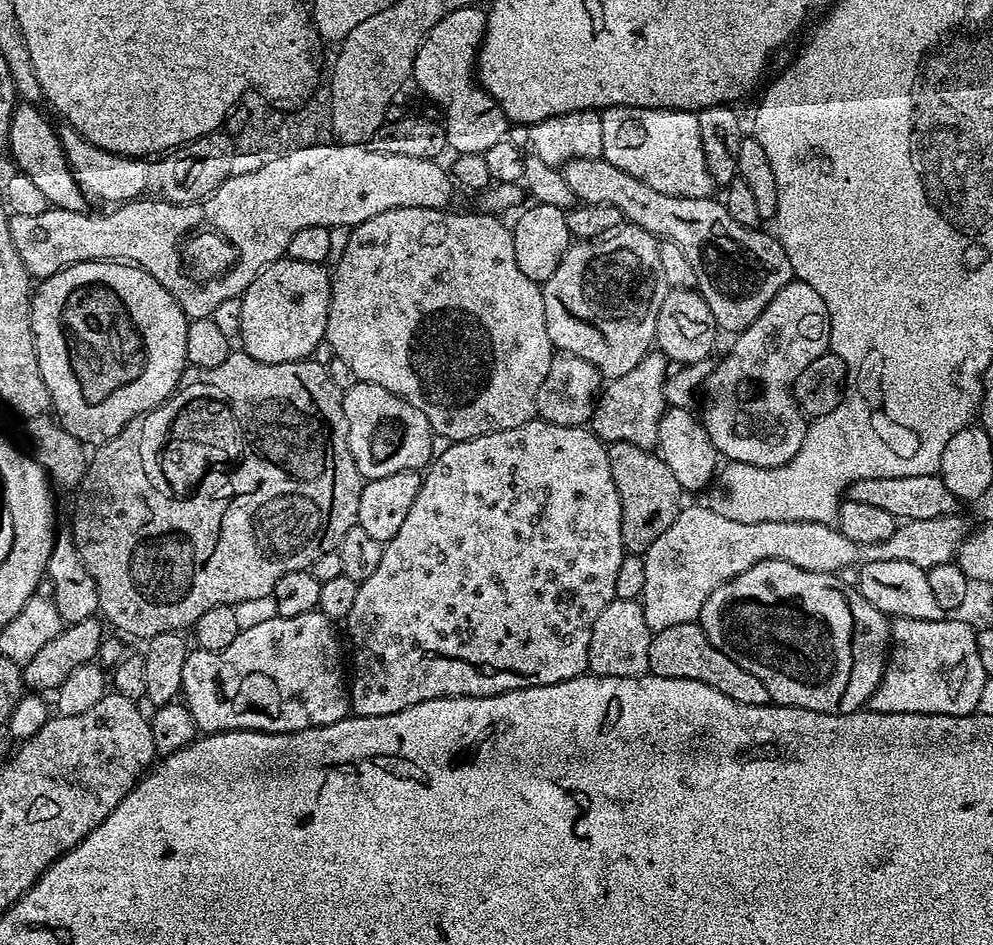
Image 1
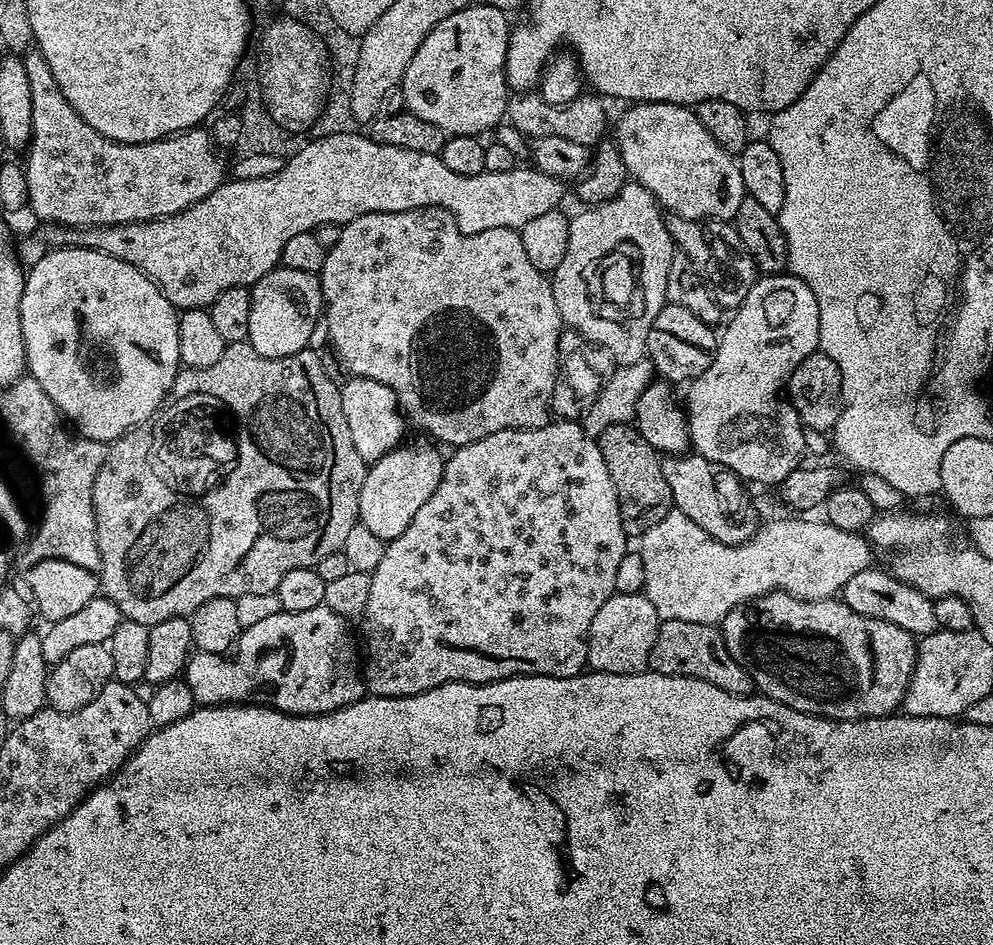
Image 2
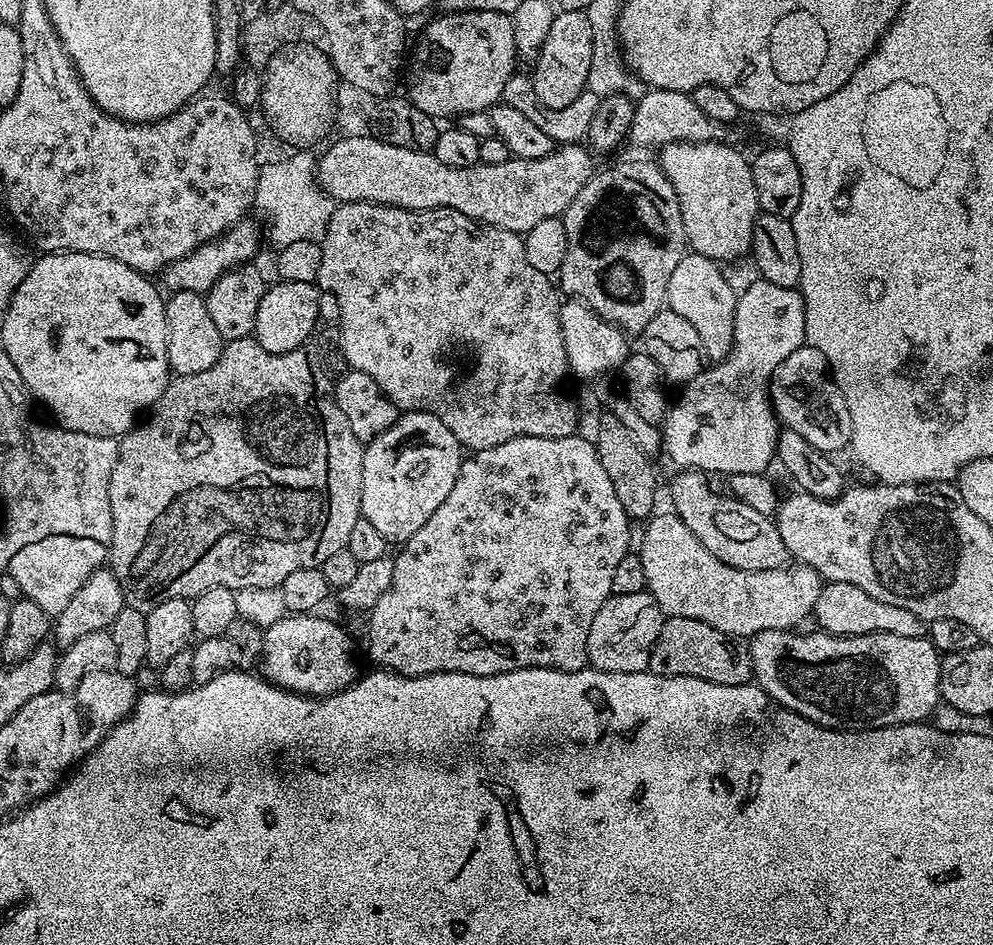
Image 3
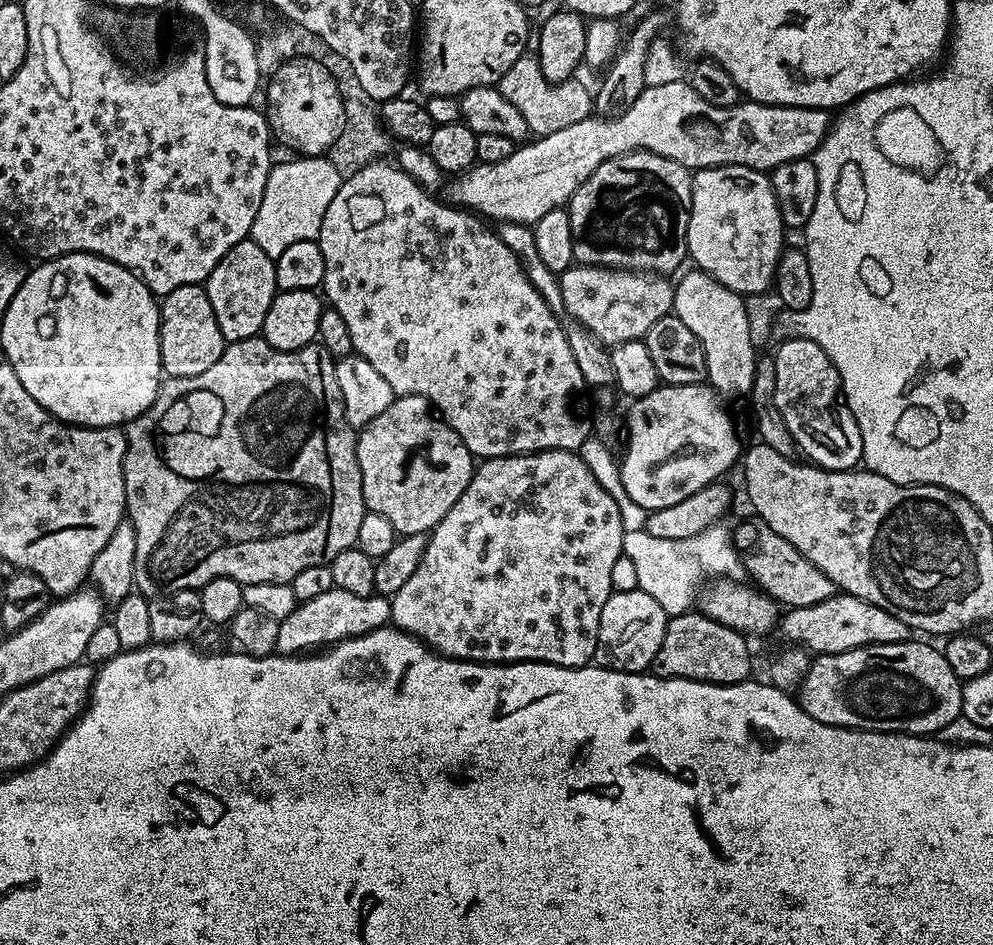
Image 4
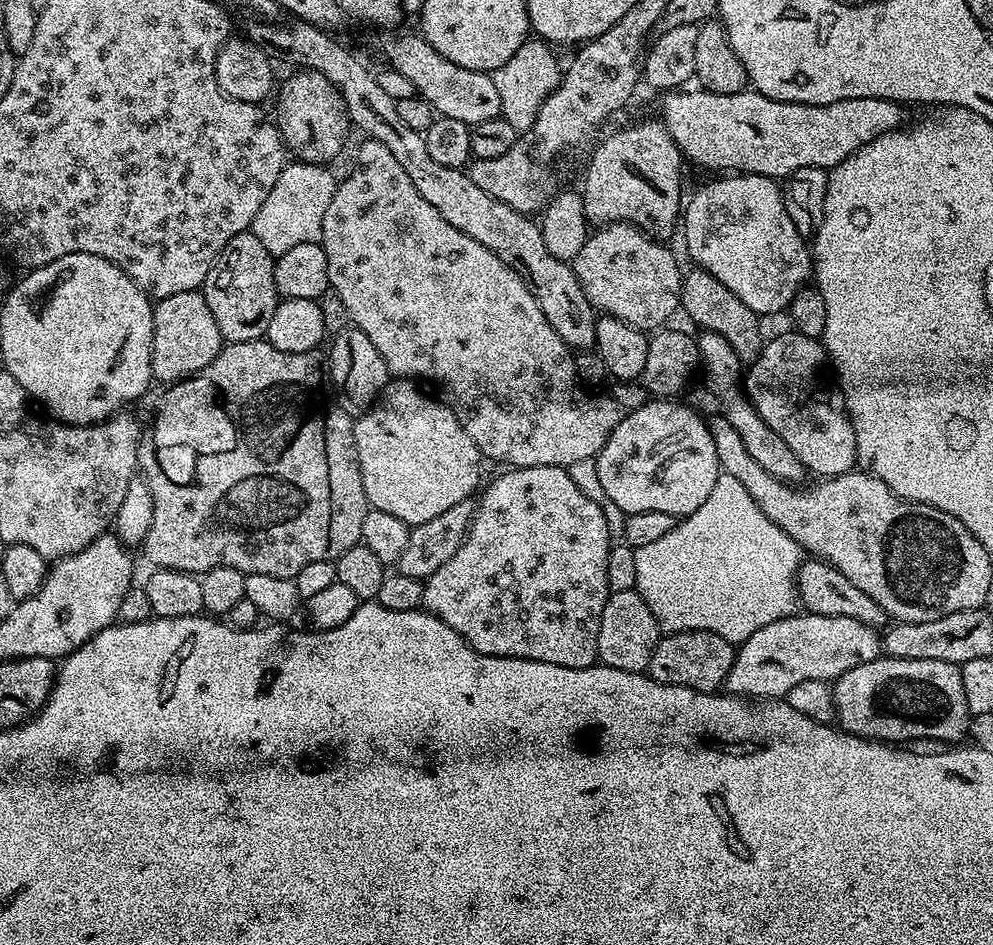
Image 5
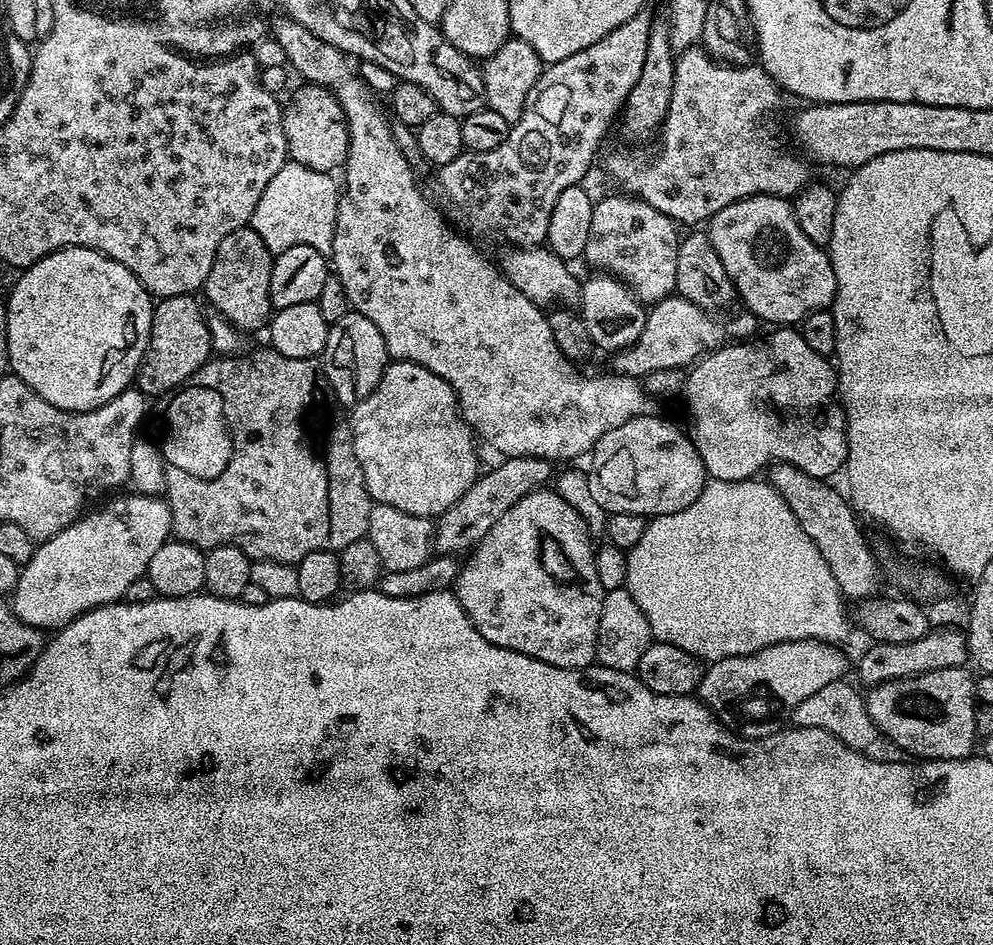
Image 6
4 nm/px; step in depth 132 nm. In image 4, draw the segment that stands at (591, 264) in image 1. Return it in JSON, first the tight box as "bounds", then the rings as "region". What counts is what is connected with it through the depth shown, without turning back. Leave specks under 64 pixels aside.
{"bounds":[566,152,692,274],"region":[[[627,152],[602,162],[566,205],[574,238],[574,261],[599,268],[624,268],[627,272],[672,274],[688,256],[688,223],[692,213],[690,169],[653,152]]]}

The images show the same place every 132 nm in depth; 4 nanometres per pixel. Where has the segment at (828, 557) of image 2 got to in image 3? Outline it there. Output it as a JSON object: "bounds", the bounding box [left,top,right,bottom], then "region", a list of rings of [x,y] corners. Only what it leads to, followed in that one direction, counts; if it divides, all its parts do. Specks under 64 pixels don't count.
{"bounds":[638,510,822,638],"region":[[[667,510],[659,516],[653,515],[643,525],[644,541],[638,547],[638,554],[642,558],[642,566],[646,570],[646,591],[658,602],[661,612],[665,617],[677,616],[678,618],[698,618],[698,622],[706,622],[727,636],[733,638],[751,638],[762,630],[789,630],[800,626],[804,619],[811,617],[816,610],[816,603],[822,587],[822,579],[808,564],[801,562],[791,566],[775,568],[774,570],[738,570],[734,566],[726,566],[694,534],[690,534],[690,526],[682,522],[682,518],[675,511]]]}

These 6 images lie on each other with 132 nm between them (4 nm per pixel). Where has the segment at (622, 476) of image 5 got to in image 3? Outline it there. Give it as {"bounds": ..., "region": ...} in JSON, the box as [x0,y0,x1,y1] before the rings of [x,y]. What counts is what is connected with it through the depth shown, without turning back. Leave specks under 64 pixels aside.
{"bounds":[662,279,806,476],"region":[[[757,279],[757,284],[749,286],[745,292],[741,291],[736,297],[736,313],[734,314],[734,342],[732,349],[726,359],[713,363],[711,366],[705,367],[703,372],[699,372],[695,378],[683,385],[680,401],[673,403],[668,409],[668,415],[664,418],[662,425],[662,444],[666,449],[666,456],[673,460],[674,463],[680,464],[681,469],[695,470],[705,474],[713,474],[712,472],[724,472],[728,476],[734,474],[754,474],[755,472],[764,472],[768,463],[773,463],[776,454],[776,439],[780,436],[780,428],[778,427],[778,417],[773,409],[770,399],[770,385],[774,370],[778,370],[778,366],[782,366],[782,362],[786,362],[786,358],[790,358],[790,354],[794,354],[794,350],[805,347],[806,341],[806,310],[804,309],[804,297],[799,291],[786,286],[774,286],[768,280]]]}

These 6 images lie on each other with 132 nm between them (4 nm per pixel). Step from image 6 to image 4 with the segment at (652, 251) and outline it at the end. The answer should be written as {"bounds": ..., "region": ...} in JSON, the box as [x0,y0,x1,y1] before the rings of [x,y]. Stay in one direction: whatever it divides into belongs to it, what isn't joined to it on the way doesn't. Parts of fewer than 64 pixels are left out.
{"bounds":[559,263,673,346],"region":[[[573,263],[572,267],[559,273],[559,278],[564,312],[572,315],[571,319],[575,323],[590,330],[590,334],[594,334],[594,338],[602,341],[606,346],[615,346],[631,340],[643,340],[650,326],[658,322],[658,318],[672,312],[673,281],[654,272],[627,272],[624,268],[599,268],[593,264]]]}

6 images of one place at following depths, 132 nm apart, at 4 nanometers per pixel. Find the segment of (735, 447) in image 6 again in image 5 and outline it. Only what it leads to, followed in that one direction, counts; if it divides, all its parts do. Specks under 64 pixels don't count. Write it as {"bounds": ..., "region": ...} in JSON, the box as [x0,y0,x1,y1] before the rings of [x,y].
{"bounds":[742,330,856,478],"region":[[[787,330],[765,343],[760,357],[747,365],[742,387],[756,412],[794,450],[794,454],[809,473],[817,472],[820,478],[841,476],[843,472],[853,471],[856,464],[856,443],[854,442],[854,426],[848,417],[848,409],[844,407],[844,398],[837,385],[830,379],[830,361],[828,353],[820,340],[812,340],[795,330]]]}

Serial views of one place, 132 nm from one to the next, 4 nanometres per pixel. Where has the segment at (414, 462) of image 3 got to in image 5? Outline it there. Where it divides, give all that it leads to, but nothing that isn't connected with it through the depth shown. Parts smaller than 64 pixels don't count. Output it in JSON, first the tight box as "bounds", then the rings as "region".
{"bounds":[352,378,482,526],"region":[[[412,378],[393,379],[377,396],[376,401],[355,417],[352,426],[362,486],[366,490],[369,505],[378,510],[386,510],[386,514],[394,514],[394,518],[402,518],[402,522],[410,526],[430,522],[430,518],[446,514],[450,506],[469,499],[473,495],[471,492],[475,493],[482,484],[482,457],[478,446],[470,442],[470,434],[462,430],[451,407],[444,402],[439,404],[434,397],[427,396],[419,386],[421,387]]]}

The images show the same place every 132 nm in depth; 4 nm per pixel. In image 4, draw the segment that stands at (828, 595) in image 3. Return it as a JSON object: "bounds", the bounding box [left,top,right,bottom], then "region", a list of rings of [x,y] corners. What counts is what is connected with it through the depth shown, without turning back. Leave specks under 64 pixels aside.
{"bounds":[778,594,910,656],"region":[[[837,594],[818,602],[814,606],[802,606],[801,608],[787,609],[778,621],[778,632],[788,639],[787,643],[792,646],[799,646],[807,649],[812,654],[825,656],[826,654],[842,654],[846,650],[854,650],[871,644],[893,644],[909,639],[910,629],[902,618],[894,618],[882,606],[874,606],[857,596]]]}

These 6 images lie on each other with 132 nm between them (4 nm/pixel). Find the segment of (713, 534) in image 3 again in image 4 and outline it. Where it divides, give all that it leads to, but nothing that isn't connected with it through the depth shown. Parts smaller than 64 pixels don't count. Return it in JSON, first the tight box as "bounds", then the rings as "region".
{"bounds":[732,522,837,609],"region":[[[759,522],[740,524],[732,532],[732,543],[737,553],[742,554],[743,571],[752,575],[751,583],[785,609],[814,606],[837,595],[836,584],[830,582],[830,578],[826,578],[826,574],[822,574],[814,562],[802,558],[802,554],[798,554],[798,550],[794,550],[794,546],[790,546],[782,534],[774,534],[770,526]]]}

